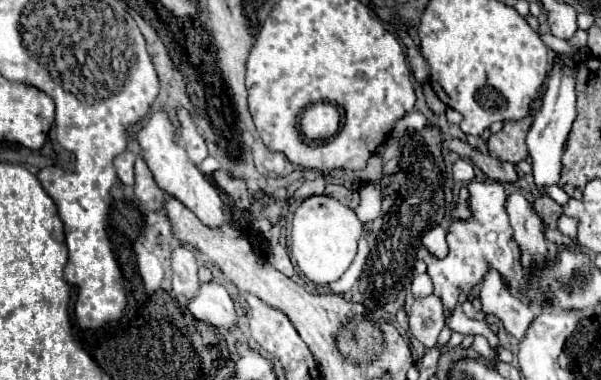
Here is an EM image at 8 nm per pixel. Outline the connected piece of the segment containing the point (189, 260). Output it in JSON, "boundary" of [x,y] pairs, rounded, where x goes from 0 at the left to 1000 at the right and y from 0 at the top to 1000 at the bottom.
{"boundary":[[[298,650],[285,671],[288,692],[288,771],[304,787],[318,787],[328,776],[331,761],[331,729],[328,708],[331,692],[314,650]]]}

